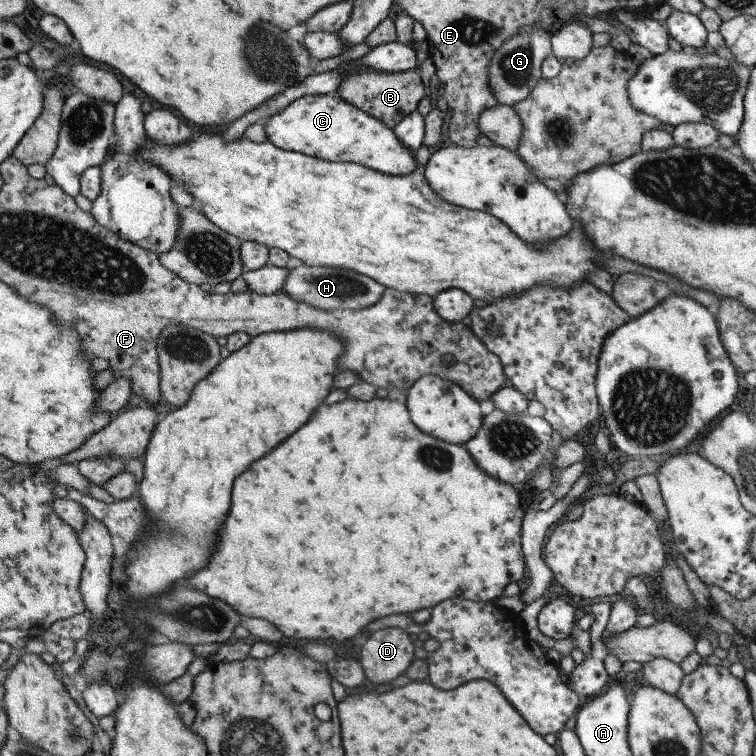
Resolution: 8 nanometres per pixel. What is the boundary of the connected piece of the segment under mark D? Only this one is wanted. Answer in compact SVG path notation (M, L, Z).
M392 627L377 630L368 636L368 641L361 648L361 665L365 676L374 684L392 683L399 676L404 676L414 660L414 645L409 633Z

